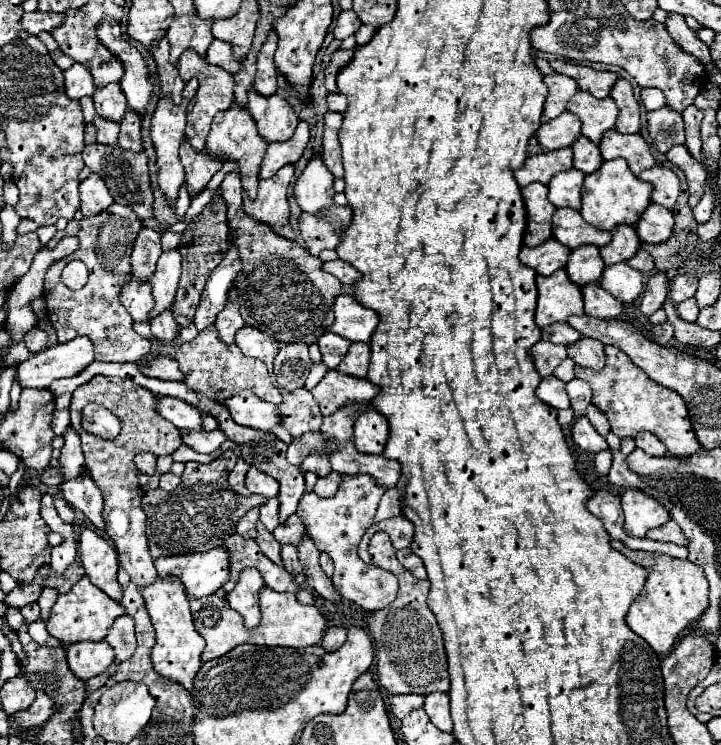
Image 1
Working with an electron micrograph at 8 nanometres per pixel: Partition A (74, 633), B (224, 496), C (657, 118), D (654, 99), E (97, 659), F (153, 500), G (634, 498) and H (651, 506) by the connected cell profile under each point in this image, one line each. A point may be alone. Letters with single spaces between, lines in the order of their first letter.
A
B F
C
D
E
G H

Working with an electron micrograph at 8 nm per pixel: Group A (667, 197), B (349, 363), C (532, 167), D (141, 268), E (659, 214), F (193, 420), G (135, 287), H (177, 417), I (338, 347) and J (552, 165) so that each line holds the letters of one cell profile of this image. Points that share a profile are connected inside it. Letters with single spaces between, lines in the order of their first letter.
A
B
C J
D
E
F H
G
I

